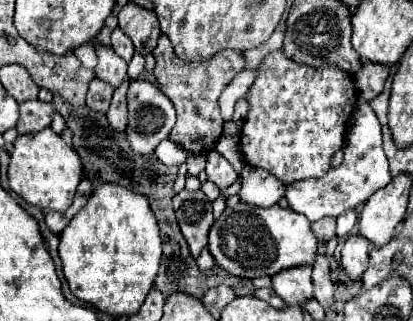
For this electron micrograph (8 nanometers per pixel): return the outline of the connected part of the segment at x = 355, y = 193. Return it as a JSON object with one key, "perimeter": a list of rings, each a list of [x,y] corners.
{"perimeter":[[[365,100],[357,102],[357,110],[353,114],[353,120],[351,120],[347,136],[345,136],[343,154],[345,154],[343,164],[335,170],[329,170],[325,176],[299,180],[299,182],[293,182],[287,186],[285,198],[289,200],[289,206],[295,212],[307,216],[309,222],[315,222],[323,216],[337,218],[339,214],[343,214],[347,210],[355,210],[375,190],[379,190],[391,182],[387,156],[381,148],[381,126],[379,126],[379,120],[373,114],[369,102],[365,102]]]}

